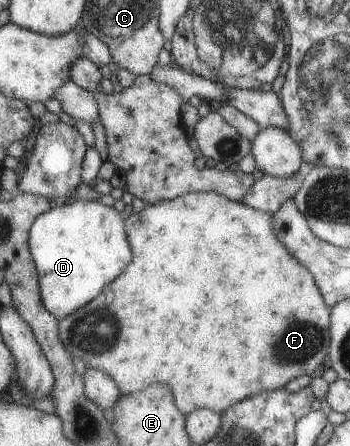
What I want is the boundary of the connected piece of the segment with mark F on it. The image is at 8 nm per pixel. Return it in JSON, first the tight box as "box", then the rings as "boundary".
{"box":[58,192,329,415],"boundary":[[[190,192],[171,199],[150,204],[141,211],[131,212],[126,217],[126,235],[133,252],[133,259],[126,266],[126,271],[98,295],[92,303],[87,303],[78,311],[73,311],[58,322],[58,335],[70,357],[81,359],[86,368],[97,369],[110,375],[122,394],[132,394],[148,387],[152,381],[170,383],[174,391],[174,403],[178,403],[178,411],[184,415],[206,407],[218,414],[241,402],[244,398],[255,396],[263,391],[282,388],[291,379],[301,375],[313,376],[312,372],[329,353],[329,304],[322,299],[320,288],[314,283],[313,275],[304,267],[277,238],[273,228],[273,215],[248,207],[246,204],[234,202],[226,196],[214,192]]]}

